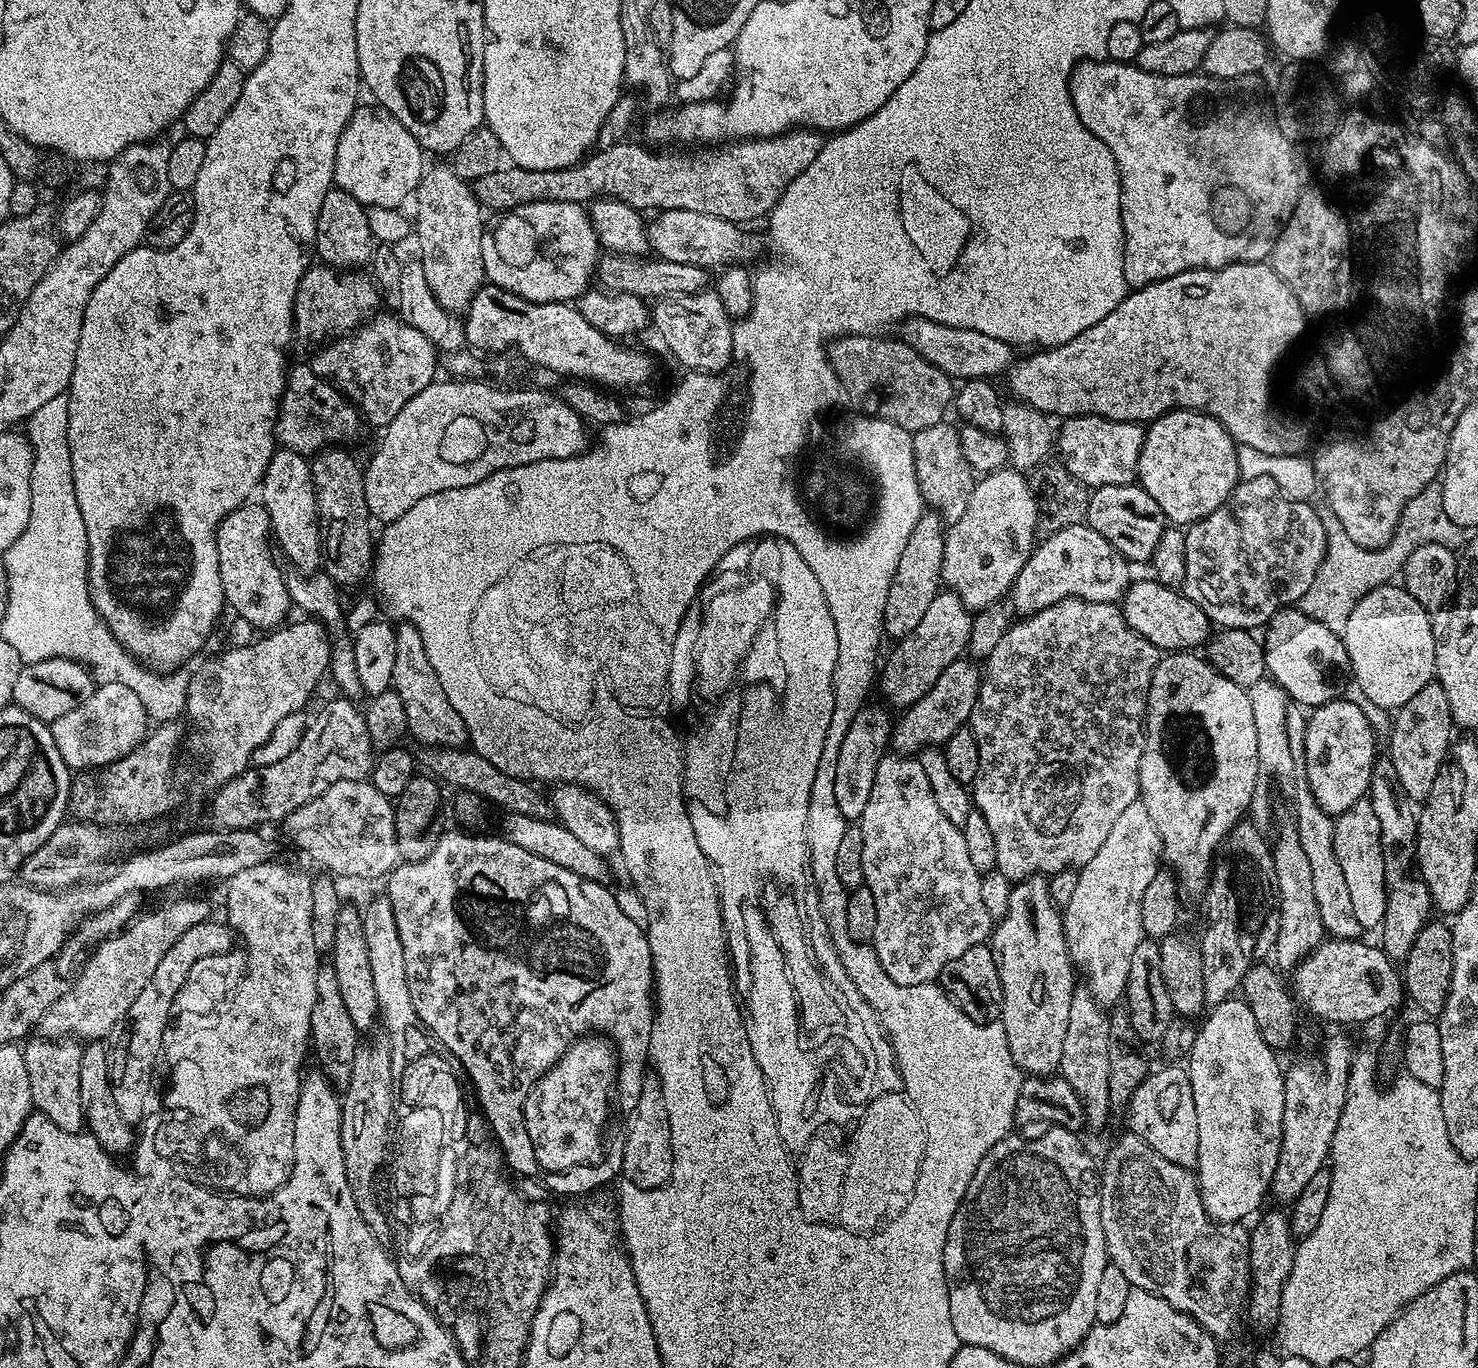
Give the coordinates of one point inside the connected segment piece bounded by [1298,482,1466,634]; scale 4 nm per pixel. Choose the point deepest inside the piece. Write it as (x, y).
(1348, 572)

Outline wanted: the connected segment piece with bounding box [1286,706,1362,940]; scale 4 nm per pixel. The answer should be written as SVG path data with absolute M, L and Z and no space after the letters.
M1300 706L1289 707L1286 714L1286 730L1290 738L1290 758L1294 760L1290 783L1292 783L1292 808L1296 811L1294 827L1298 830L1298 838L1302 842L1302 850L1306 853L1306 859L1310 862L1310 875L1312 885L1314 885L1314 899L1318 901L1318 914L1322 914L1322 926L1329 937L1338 940L1358 940L1361 939L1362 929L1358 918L1354 918L1354 902L1350 902L1350 890L1346 890L1346 878L1342 875L1342 868L1338 866L1338 858L1334 858L1334 826L1336 825L1333 817L1327 816L1314 802L1314 794L1310 794L1310 788L1304 777L1304 746L1306 744L1306 726L1308 716L1305 709Z

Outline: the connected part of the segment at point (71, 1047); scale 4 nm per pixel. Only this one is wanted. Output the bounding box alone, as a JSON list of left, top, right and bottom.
[22,1038,85,1131]

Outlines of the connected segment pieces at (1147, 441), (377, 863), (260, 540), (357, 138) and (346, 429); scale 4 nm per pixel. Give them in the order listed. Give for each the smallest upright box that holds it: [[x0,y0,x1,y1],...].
[[1136,410,1240,526],[282,779,399,880],[216,502,290,630],[333,107,426,209],[276,362,362,458]]

